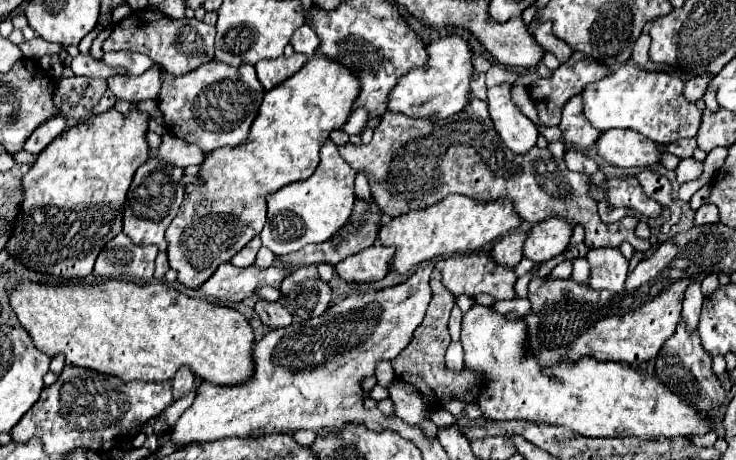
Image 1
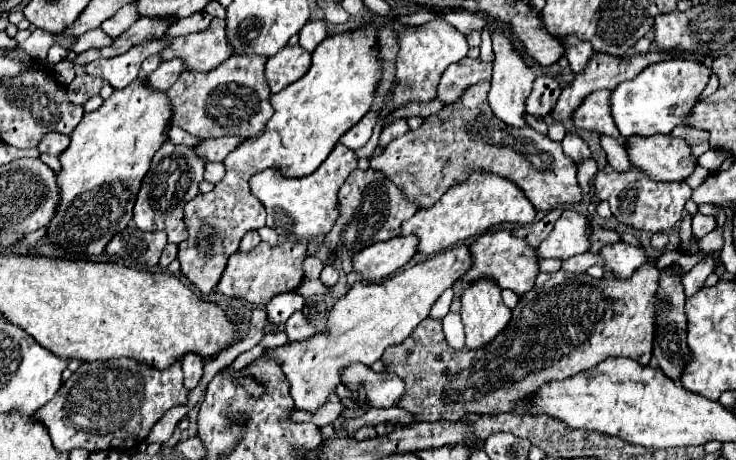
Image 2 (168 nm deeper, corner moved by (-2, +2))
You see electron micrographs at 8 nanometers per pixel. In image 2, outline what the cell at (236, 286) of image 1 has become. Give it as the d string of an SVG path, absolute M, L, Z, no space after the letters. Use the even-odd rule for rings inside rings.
M287 240L283 244L257 244L251 252L235 252L217 284L217 292L233 298L265 306L275 294L293 292L303 282L303 260L307 258L307 242Z

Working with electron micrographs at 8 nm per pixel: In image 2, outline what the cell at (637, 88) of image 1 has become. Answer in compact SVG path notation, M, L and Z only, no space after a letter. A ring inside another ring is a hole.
M665 60L645 68L635 80L619 84L613 90L611 114L623 138L629 136L653 136L653 134L671 134L673 128L681 126L689 116L695 98L703 92L711 78L711 70L693 60Z

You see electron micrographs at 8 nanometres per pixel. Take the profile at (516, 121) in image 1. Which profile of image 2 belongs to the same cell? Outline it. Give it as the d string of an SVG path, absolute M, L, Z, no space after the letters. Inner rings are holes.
M497 30L491 34L493 38L493 52L495 52L495 60L493 60L493 80L491 80L491 92L489 92L489 104L493 114L503 120L509 126L515 128L525 128L527 122L523 120L525 116L525 100L533 88L535 82L535 70L531 66L527 66L527 62L523 60L523 56L515 50L513 40L507 32Z

